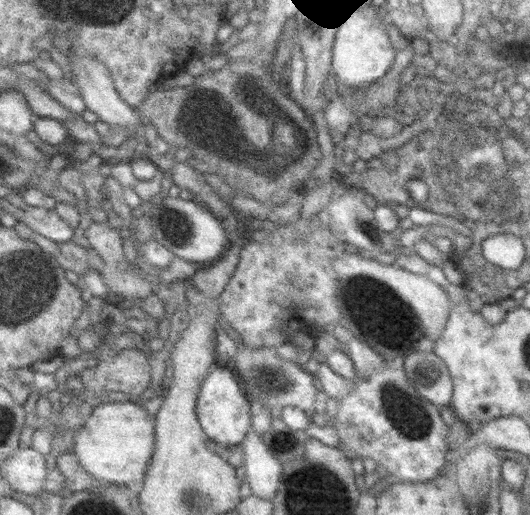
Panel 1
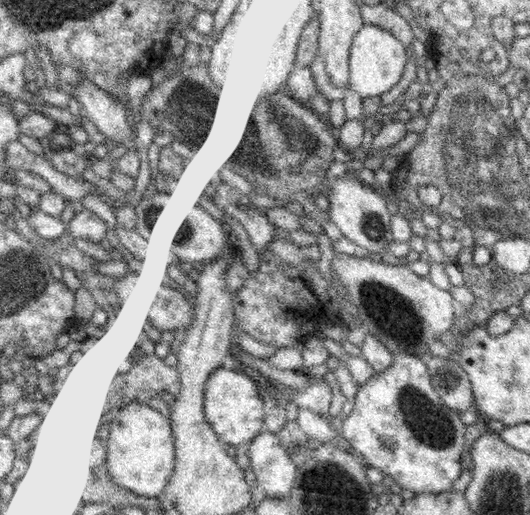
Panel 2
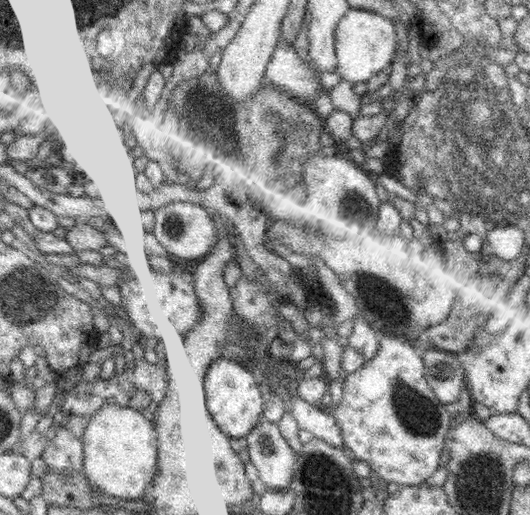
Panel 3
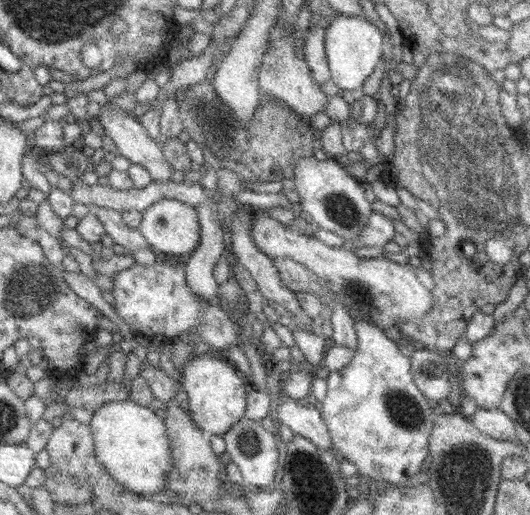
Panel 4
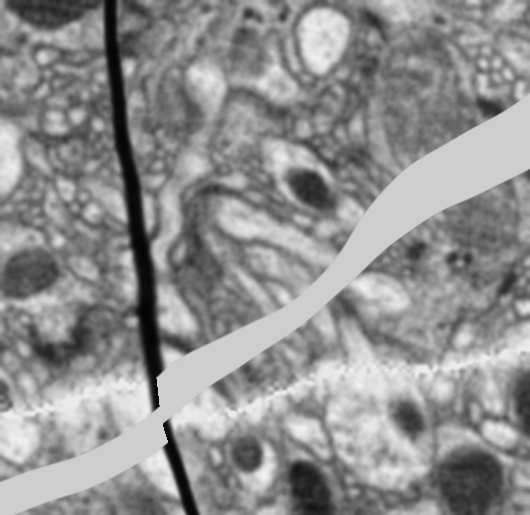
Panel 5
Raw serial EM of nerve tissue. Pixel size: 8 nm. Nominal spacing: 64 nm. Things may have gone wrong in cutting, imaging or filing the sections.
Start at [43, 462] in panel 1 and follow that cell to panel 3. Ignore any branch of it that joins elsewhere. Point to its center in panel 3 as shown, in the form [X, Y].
[9, 475]

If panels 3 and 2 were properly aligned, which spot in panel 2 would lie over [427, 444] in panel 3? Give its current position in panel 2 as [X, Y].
[441, 452]

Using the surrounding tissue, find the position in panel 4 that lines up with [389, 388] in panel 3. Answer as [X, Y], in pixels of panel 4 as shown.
[376, 387]

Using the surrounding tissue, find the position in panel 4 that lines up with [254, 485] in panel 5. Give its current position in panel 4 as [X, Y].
[254, 474]

